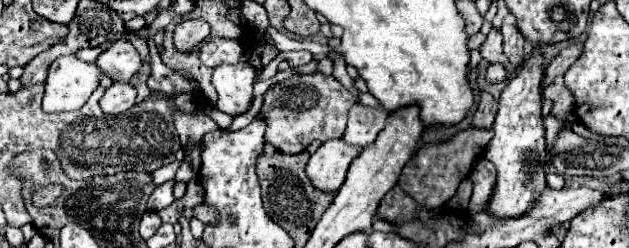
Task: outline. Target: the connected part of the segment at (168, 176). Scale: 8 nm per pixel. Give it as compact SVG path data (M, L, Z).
M175 160L173 164L167 164L163 168L159 168L157 172L153 172L153 178L155 178L155 184L163 184L167 180L173 180L175 178L175 170L181 166L179 160Z

